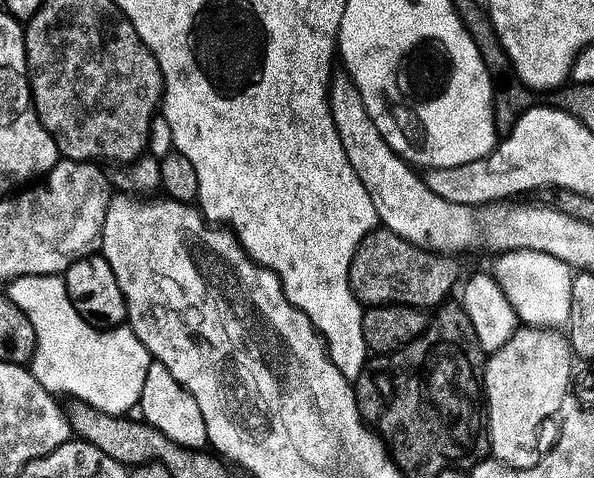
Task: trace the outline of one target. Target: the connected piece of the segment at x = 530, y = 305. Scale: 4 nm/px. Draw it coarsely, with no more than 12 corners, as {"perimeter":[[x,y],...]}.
{"perimeter":[[510,252],[494,275],[528,326],[567,325],[573,269]]}

